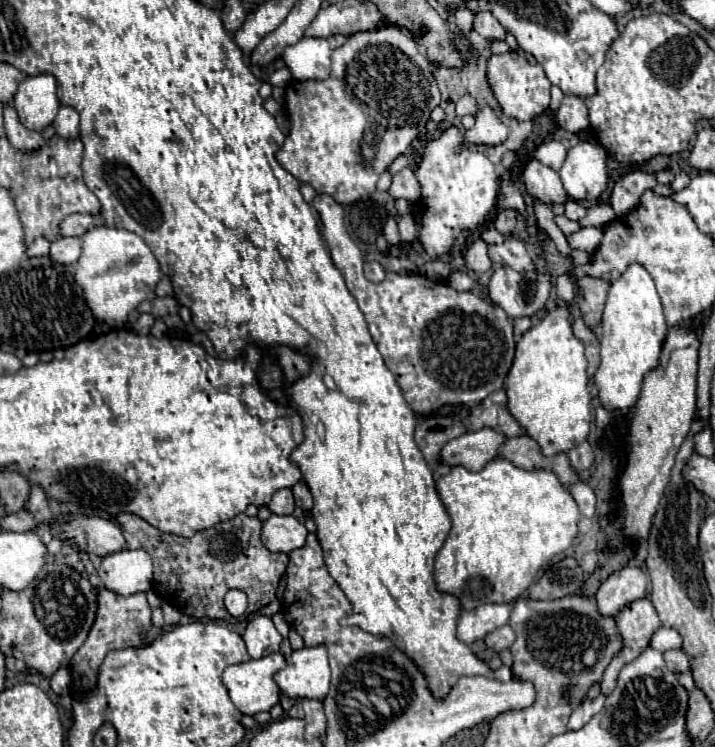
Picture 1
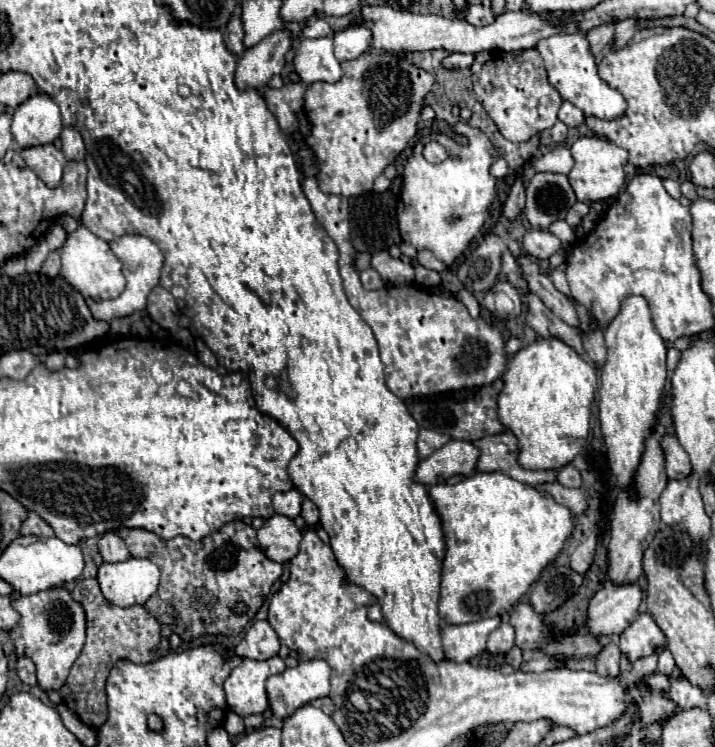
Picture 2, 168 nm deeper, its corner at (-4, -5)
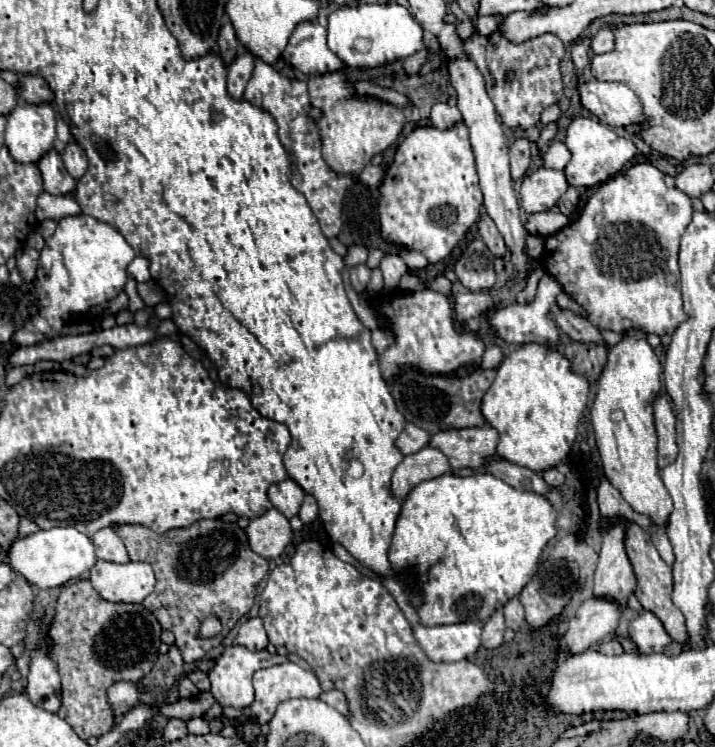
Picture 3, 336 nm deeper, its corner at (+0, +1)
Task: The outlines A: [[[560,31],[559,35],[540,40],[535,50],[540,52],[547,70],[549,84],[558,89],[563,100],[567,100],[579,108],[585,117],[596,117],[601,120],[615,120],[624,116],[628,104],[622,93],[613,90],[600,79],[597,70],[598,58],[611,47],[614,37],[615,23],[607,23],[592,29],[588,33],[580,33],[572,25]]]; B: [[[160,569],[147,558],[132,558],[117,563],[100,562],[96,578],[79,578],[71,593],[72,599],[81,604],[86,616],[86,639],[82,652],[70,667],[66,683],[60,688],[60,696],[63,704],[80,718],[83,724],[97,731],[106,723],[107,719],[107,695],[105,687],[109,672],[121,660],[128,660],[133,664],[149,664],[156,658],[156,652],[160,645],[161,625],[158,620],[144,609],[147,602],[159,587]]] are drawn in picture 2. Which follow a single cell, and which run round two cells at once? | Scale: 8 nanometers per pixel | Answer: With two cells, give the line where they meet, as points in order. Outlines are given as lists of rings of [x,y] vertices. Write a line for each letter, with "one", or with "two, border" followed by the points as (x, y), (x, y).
A: two, border (586, 33), (585, 37), (589, 51), (596, 59)
B: two, border (94, 579), (97, 581), (104, 597), (115, 605), (121, 607), (134, 604), (142, 605)

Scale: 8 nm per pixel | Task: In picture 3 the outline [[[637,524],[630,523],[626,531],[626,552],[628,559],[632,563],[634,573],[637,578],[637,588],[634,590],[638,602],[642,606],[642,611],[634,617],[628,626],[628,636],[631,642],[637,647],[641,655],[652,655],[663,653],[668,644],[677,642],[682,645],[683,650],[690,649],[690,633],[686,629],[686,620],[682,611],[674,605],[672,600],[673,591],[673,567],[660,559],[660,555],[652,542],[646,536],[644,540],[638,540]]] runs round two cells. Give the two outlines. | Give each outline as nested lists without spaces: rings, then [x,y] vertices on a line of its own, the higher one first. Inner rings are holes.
[[[630,523],[628,531],[626,531],[626,552],[628,559],[632,563],[634,573],[637,578],[637,588],[634,590],[638,602],[640,602],[643,610],[649,610],[662,622],[667,634],[669,634],[672,641],[682,645],[683,650],[690,649],[690,633],[686,629],[686,620],[682,611],[674,605],[672,600],[673,591],[673,567],[668,566],[666,562],[660,559],[660,555],[652,542],[648,540],[646,536],[642,536],[644,540],[640,542],[638,540],[638,534],[641,536],[640,530],[638,530],[637,524]]]
[[[642,609],[629,625],[629,639],[641,655],[663,653],[664,648],[673,642],[662,622],[649,610]]]

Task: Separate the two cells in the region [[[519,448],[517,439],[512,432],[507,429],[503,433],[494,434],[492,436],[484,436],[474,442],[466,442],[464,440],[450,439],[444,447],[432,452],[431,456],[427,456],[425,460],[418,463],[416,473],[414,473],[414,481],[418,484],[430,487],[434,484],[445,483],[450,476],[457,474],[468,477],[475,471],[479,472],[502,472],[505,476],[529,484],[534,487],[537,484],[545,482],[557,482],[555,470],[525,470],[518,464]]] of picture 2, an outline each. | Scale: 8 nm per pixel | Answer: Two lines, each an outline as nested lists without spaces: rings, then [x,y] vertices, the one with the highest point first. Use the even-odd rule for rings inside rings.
[[[507,429],[500,434],[474,440],[472,444],[480,451],[476,471],[502,472],[505,476],[532,487],[545,482],[557,482],[555,470],[525,470],[518,464],[517,439]]]
[[[450,439],[444,447],[418,463],[414,481],[430,487],[445,483],[447,478],[457,474],[468,477],[476,471],[479,454],[480,451],[472,442]]]

